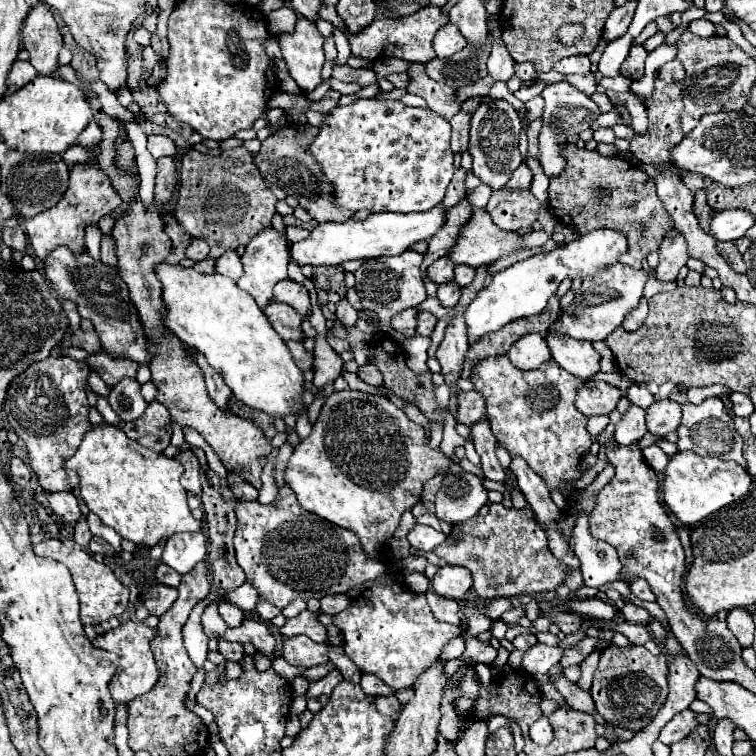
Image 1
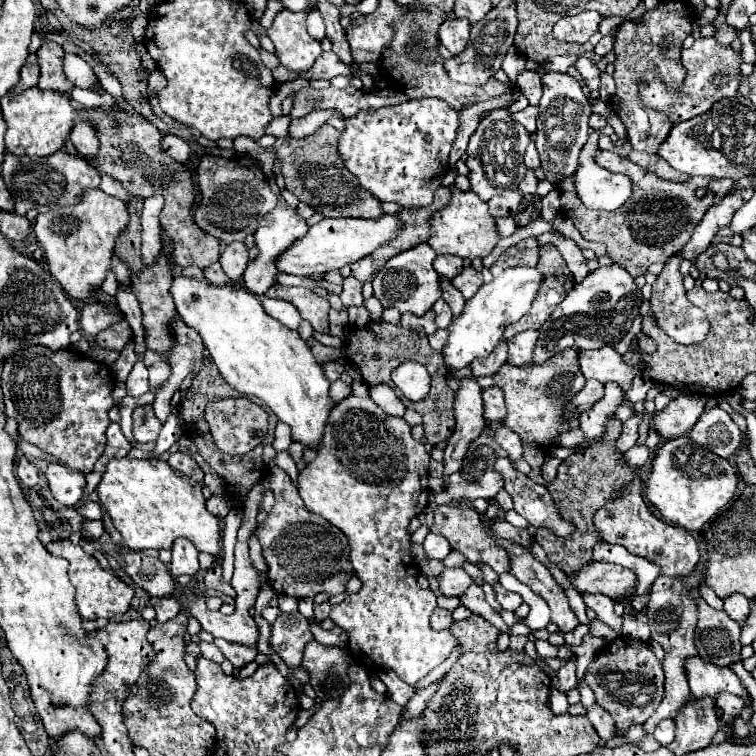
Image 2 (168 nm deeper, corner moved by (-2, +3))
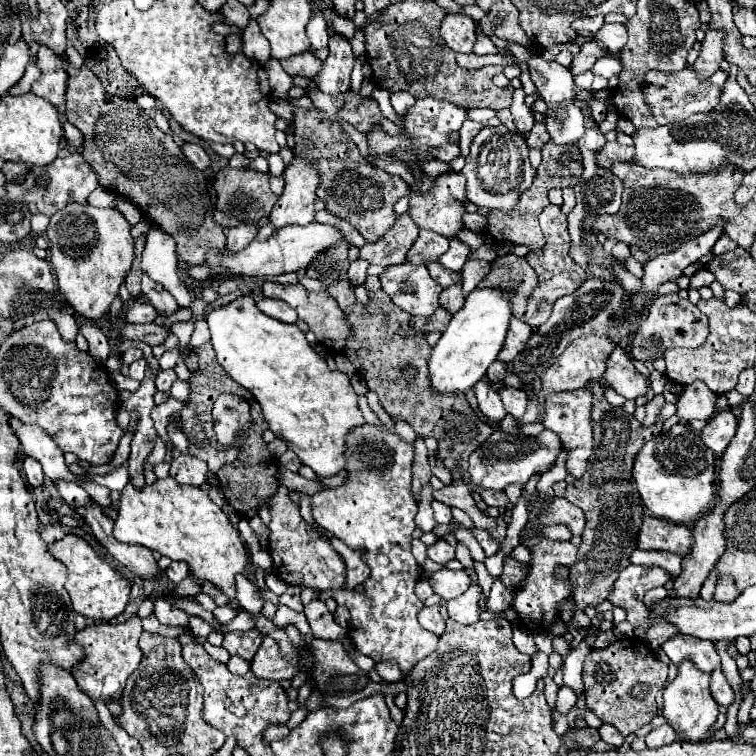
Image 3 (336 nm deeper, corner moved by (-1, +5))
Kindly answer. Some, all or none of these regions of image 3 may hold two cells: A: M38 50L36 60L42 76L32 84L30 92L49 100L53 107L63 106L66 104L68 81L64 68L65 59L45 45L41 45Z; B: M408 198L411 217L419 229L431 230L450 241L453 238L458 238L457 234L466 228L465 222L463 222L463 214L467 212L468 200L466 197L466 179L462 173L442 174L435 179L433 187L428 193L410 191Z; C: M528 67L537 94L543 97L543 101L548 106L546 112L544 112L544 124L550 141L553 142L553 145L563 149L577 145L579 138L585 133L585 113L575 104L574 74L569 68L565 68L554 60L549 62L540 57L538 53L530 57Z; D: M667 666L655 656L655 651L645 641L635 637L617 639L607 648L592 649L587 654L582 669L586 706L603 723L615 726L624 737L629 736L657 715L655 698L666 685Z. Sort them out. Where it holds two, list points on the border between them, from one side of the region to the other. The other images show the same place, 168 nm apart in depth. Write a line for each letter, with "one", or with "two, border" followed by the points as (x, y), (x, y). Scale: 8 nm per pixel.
A: one
B: one
C: one
D: one

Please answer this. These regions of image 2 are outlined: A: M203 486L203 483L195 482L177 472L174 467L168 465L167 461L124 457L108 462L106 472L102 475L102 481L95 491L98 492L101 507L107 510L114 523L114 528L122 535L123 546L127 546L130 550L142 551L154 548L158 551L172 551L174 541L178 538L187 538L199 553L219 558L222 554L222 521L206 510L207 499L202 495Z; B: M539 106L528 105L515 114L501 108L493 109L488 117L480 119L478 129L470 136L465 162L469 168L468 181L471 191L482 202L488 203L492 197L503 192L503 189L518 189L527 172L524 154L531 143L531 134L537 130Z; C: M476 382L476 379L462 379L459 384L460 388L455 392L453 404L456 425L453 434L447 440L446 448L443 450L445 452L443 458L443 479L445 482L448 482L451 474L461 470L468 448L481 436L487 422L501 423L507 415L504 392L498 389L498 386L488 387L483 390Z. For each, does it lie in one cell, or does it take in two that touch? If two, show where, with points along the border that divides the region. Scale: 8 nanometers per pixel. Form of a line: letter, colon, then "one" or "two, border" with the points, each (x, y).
A: one
B: two, border (511, 114), (511, 117), (530, 134)
C: two, border (483, 390), (480, 393), (484, 408), (482, 415), (487, 421)

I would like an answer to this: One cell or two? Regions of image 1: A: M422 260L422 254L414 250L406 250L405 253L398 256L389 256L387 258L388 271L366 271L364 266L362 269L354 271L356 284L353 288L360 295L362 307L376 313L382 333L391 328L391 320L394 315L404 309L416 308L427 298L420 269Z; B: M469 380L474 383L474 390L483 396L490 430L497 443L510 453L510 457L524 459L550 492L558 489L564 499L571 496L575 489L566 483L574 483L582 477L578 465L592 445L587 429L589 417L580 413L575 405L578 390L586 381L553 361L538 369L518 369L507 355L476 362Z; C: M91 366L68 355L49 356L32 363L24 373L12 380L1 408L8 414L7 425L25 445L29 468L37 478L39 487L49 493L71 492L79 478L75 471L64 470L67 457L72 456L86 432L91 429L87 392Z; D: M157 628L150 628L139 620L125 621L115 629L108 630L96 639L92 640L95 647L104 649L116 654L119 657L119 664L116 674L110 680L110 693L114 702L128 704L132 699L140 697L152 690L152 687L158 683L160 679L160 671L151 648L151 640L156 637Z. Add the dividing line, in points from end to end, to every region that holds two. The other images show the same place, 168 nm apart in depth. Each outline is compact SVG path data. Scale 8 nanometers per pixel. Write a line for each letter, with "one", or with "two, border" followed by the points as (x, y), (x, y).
A: one
B: one
C: one
D: one

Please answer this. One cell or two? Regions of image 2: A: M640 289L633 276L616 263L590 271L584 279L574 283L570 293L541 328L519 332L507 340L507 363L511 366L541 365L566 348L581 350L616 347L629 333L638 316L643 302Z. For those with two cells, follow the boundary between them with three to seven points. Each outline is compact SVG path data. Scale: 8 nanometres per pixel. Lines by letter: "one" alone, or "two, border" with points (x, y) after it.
A: two, border (539, 329), (537, 340), (533, 347), (532, 363)

